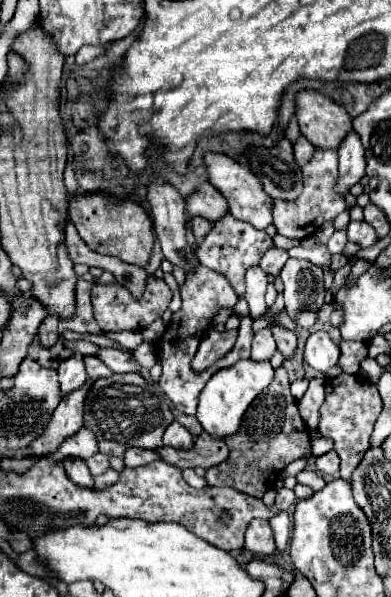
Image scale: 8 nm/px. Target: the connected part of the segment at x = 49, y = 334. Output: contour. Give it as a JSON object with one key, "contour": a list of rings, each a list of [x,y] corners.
{"contour":[[[49,315],[43,323],[41,323],[41,327],[39,327],[39,341],[41,341],[41,347],[51,347],[51,345],[55,345],[57,343],[57,339],[59,339],[59,331],[57,331],[57,325],[59,325],[59,317],[55,315]]]}

